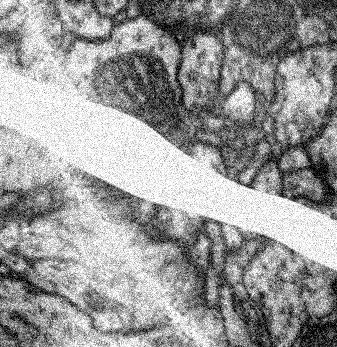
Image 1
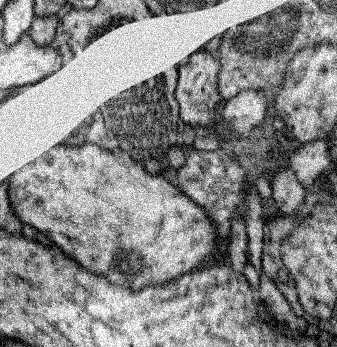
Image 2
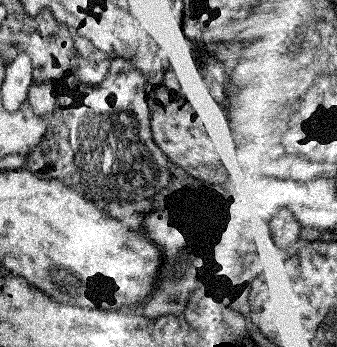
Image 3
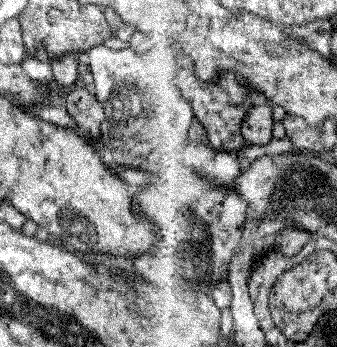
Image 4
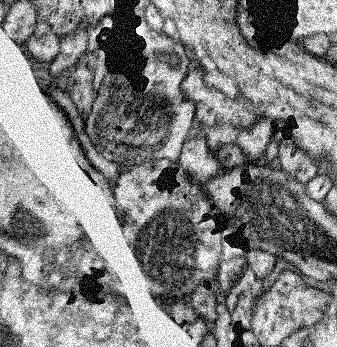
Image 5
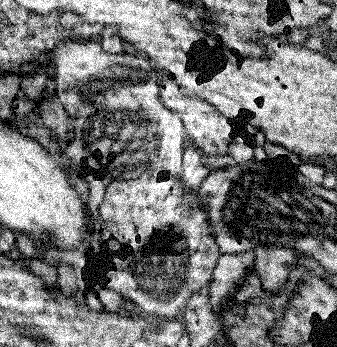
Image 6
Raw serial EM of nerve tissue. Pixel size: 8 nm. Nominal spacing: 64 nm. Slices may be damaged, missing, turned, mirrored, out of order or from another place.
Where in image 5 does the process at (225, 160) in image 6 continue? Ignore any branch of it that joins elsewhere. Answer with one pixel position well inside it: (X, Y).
(229, 156)

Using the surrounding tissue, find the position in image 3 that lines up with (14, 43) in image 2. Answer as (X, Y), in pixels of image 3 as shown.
(14, 104)

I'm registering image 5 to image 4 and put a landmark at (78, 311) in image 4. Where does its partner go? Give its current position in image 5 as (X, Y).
(2, 307)

